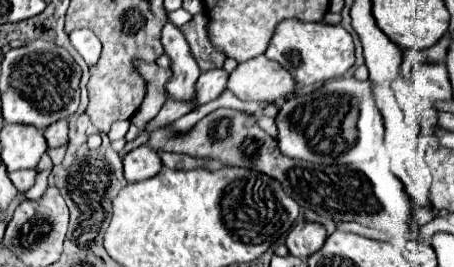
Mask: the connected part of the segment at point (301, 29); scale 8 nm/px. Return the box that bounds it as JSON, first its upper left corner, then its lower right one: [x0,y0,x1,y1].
[265,18,355,86]

